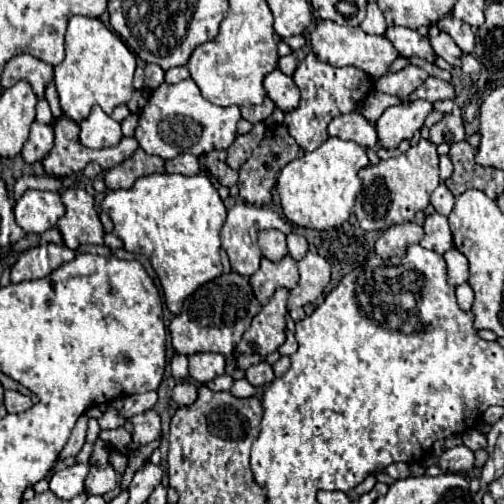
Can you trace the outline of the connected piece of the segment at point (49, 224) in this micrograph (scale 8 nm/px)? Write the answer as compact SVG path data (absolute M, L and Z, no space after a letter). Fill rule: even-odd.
M28 190L14 206L16 222L26 234L42 234L54 228L62 214L64 204L58 192Z

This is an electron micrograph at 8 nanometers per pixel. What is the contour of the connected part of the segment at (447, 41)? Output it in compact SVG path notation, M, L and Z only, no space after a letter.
M440 32L436 38L430 38L430 44L432 44L432 50L436 52L436 56L444 58L452 66L460 66L462 50L456 46L456 42L446 32Z

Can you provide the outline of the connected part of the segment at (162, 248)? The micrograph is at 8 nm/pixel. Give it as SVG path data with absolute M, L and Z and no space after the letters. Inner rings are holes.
M148 174L128 190L106 192L100 208L112 218L114 234L124 242L124 248L148 256L162 282L170 312L178 314L182 302L198 286L222 274L218 232L226 220L226 206L208 176Z

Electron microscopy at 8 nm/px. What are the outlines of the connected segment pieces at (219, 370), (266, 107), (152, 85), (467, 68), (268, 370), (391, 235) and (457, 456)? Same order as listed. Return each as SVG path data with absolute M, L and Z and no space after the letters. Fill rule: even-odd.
M212 352L192 354L188 356L188 372L196 382L206 384L212 378L224 374L224 356Z
M266 96L264 98L264 102L262 104L258 104L258 106L242 106L240 108L240 112L242 112L242 118L244 120L248 120L248 122L260 122L260 120L266 120L270 114L272 114L272 110L274 110L276 106L274 106L274 102Z
M146 64L144 68L146 74L146 90L156 90L164 82L164 70L158 64Z
M464 54L462 57L461 69L463 74L478 73L483 68L482 64L470 54Z
M260 362L260 364L256 364L256 366L250 366L250 368L246 370L246 380L248 380L252 386L256 386L256 388L272 382L272 380L274 380L272 366L270 366L268 362Z
M416 222L396 224L396 226L390 226L388 230L382 232L382 236L376 240L374 248L376 248L376 254L382 258L404 256L406 246L420 242L422 236L424 236L424 230Z
M456 446L450 450L444 450L442 456L436 460L436 464L440 468L446 468L450 472L462 472L462 470L470 470L474 464L474 454L470 448L466 446Z

